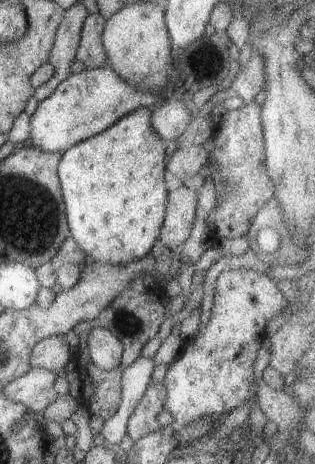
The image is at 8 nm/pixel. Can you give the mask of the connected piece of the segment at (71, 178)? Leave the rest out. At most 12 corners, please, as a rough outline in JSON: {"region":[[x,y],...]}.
{"region":[[138,108],[59,161],[89,261],[148,255],[167,142]]}

